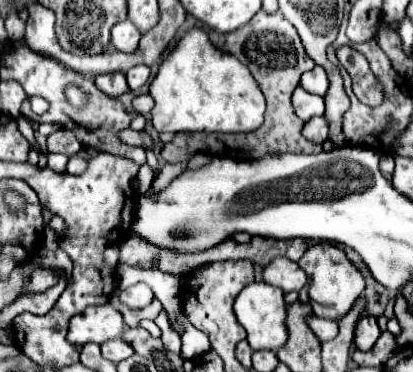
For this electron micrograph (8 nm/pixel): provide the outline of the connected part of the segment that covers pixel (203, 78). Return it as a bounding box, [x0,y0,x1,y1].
[150,29,264,133]

